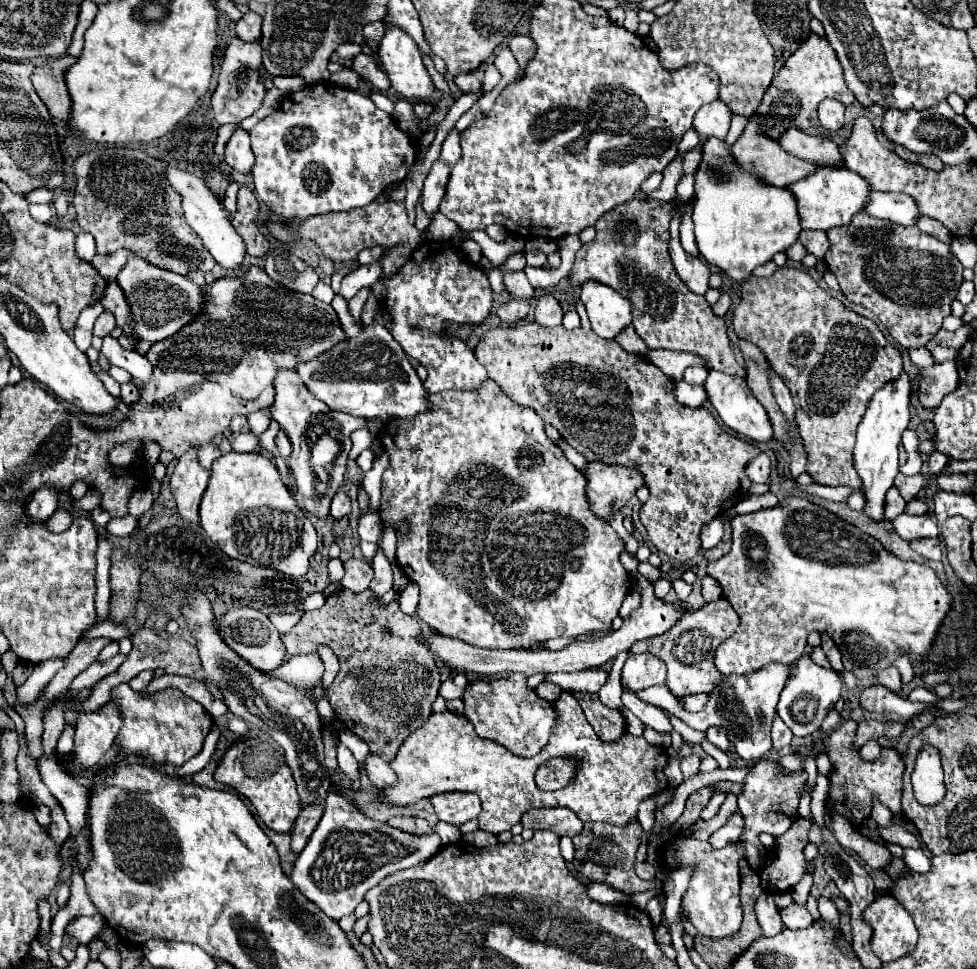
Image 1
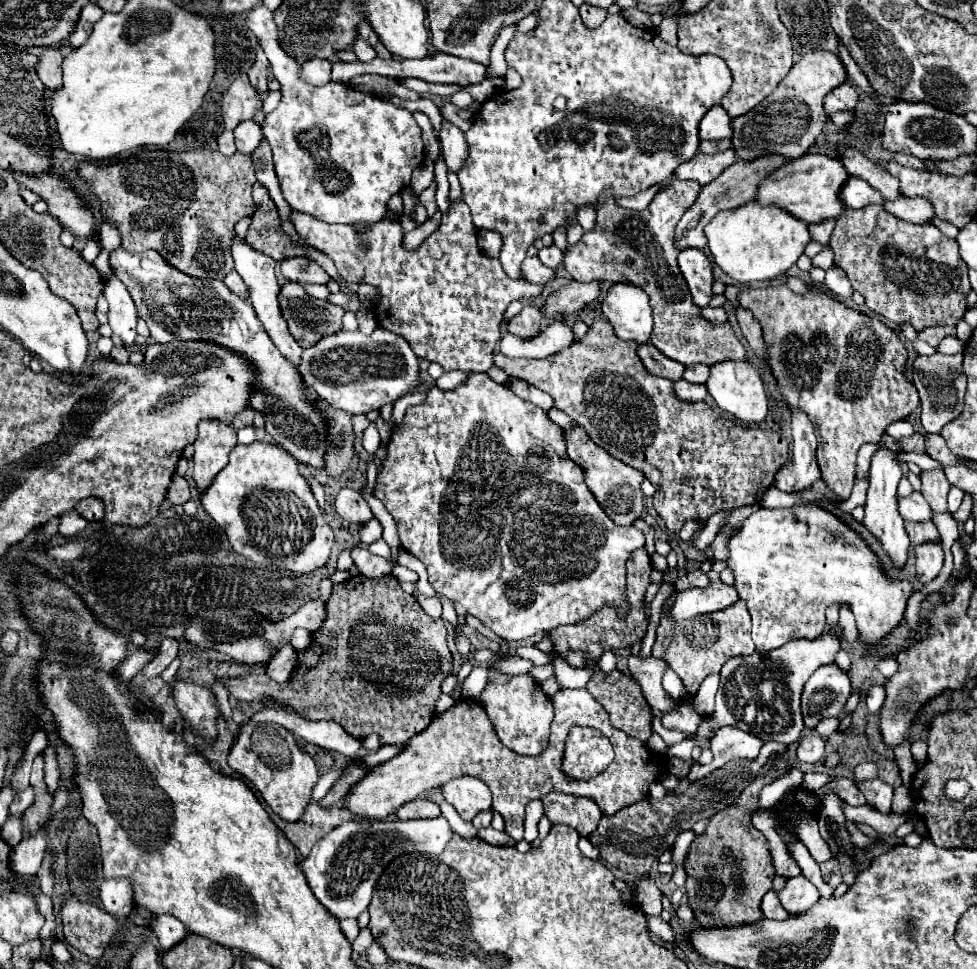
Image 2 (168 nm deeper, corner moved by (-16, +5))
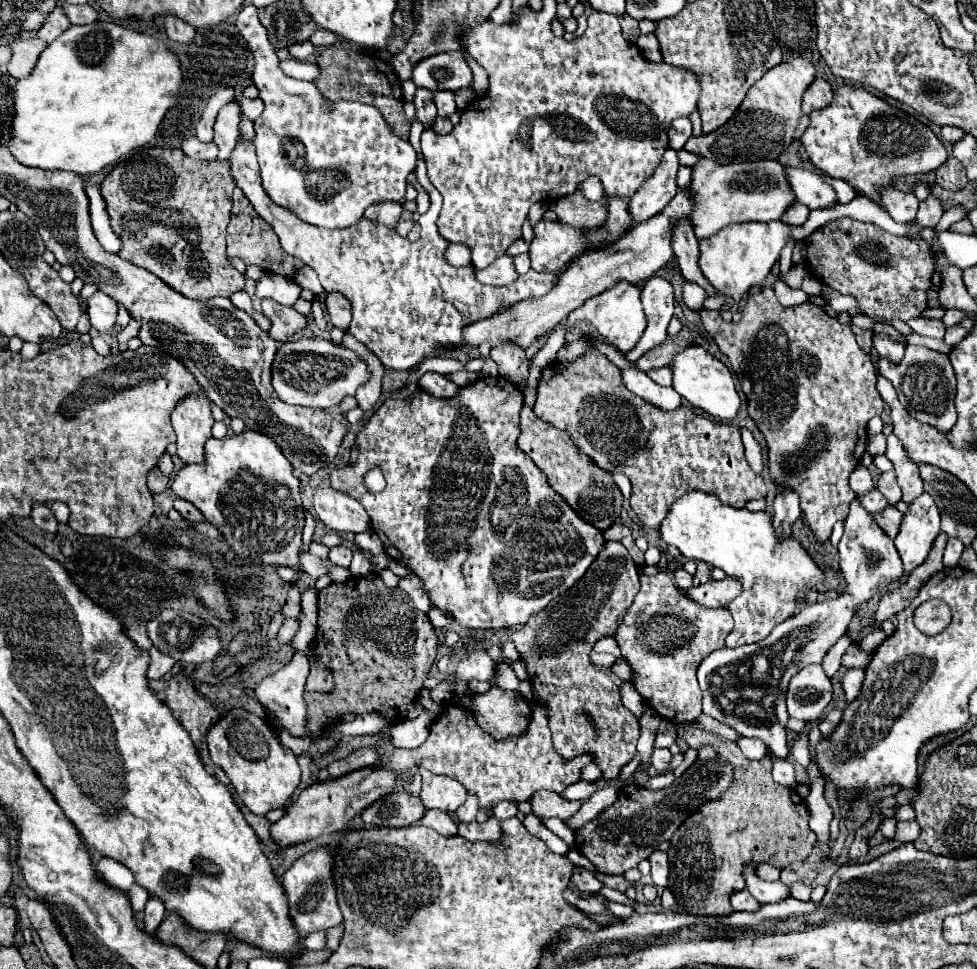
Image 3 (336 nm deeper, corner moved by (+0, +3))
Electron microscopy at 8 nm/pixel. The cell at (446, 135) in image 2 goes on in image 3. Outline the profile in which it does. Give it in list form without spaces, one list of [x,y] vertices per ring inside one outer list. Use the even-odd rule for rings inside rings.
[[[418,88],[414,96],[414,106],[416,106],[416,118],[424,124],[424,128],[432,128],[436,118],[436,104],[432,100],[432,90]]]

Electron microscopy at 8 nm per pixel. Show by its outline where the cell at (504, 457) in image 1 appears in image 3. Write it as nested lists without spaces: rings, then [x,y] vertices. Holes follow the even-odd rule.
[[[496,376],[496,378],[478,378],[474,384],[460,388],[452,398],[436,398],[436,396],[424,392],[424,390],[418,390],[414,394],[412,402],[404,402],[400,398],[388,398],[374,412],[374,416],[362,426],[362,430],[360,430],[360,434],[356,438],[356,444],[360,446],[360,456],[358,456],[356,464],[332,470],[332,474],[330,474],[330,482],[332,482],[334,490],[356,498],[364,506],[364,510],[368,512],[368,516],[372,520],[372,530],[384,542],[386,554],[392,556],[398,562],[406,562],[406,566],[424,582],[428,598],[432,600],[432,604],[436,608],[446,610],[448,614],[454,616],[454,620],[460,626],[472,628],[472,630],[502,630],[502,628],[524,626],[530,620],[530,616],[538,614],[554,598],[568,592],[586,574],[586,570],[590,568],[590,564],[596,560],[598,552],[606,544],[606,540],[602,536],[602,530],[598,530],[596,526],[582,520],[568,506],[568,502],[560,494],[556,494],[556,490],[552,490],[552,486],[548,484],[548,478],[532,462],[532,458],[518,448],[520,410],[522,410],[522,406],[524,406],[522,404],[522,392],[512,382],[508,382],[506,378],[500,378],[500,376]],[[374,466],[378,466],[382,470],[384,478],[386,478],[386,488],[382,492],[378,492],[378,494],[366,492],[364,484],[360,482],[360,478],[368,470],[372,470]]]

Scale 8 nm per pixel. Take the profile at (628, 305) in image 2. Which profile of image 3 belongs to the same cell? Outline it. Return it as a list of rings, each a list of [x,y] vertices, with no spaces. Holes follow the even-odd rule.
[[[620,282],[610,290],[604,290],[602,294],[590,298],[588,302],[584,302],[576,312],[572,312],[568,316],[568,322],[574,324],[578,320],[586,320],[592,326],[596,326],[596,330],[600,332],[602,338],[608,340],[608,344],[616,346],[620,352],[630,352],[638,340],[642,338],[644,330],[646,330],[646,316],[642,310],[642,302],[640,302],[640,288],[628,282]]]

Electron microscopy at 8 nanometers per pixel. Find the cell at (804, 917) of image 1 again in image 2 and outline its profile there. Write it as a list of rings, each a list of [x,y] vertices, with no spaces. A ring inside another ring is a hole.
[[[804,876],[788,878],[786,886],[782,890],[778,890],[776,894],[778,894],[782,906],[792,914],[806,912],[820,900],[818,888],[810,880],[806,880]]]

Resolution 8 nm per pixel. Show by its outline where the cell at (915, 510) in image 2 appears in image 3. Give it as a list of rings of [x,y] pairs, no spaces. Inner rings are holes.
[[[872,490],[872,492],[864,494],[864,496],[860,496],[860,502],[862,502],[862,506],[864,506],[868,512],[872,512],[872,514],[878,514],[878,512],[882,512],[884,508],[890,506],[890,502],[888,502],[878,490]]]

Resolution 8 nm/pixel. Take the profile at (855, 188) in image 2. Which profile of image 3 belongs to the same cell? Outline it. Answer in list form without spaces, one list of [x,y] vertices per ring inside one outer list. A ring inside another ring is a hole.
[[[810,160],[806,162],[806,166],[790,168],[788,182],[792,182],[792,190],[796,190],[798,202],[808,206],[810,210],[832,208],[834,204],[838,204],[836,190],[826,182],[824,174],[820,174],[812,166]]]

